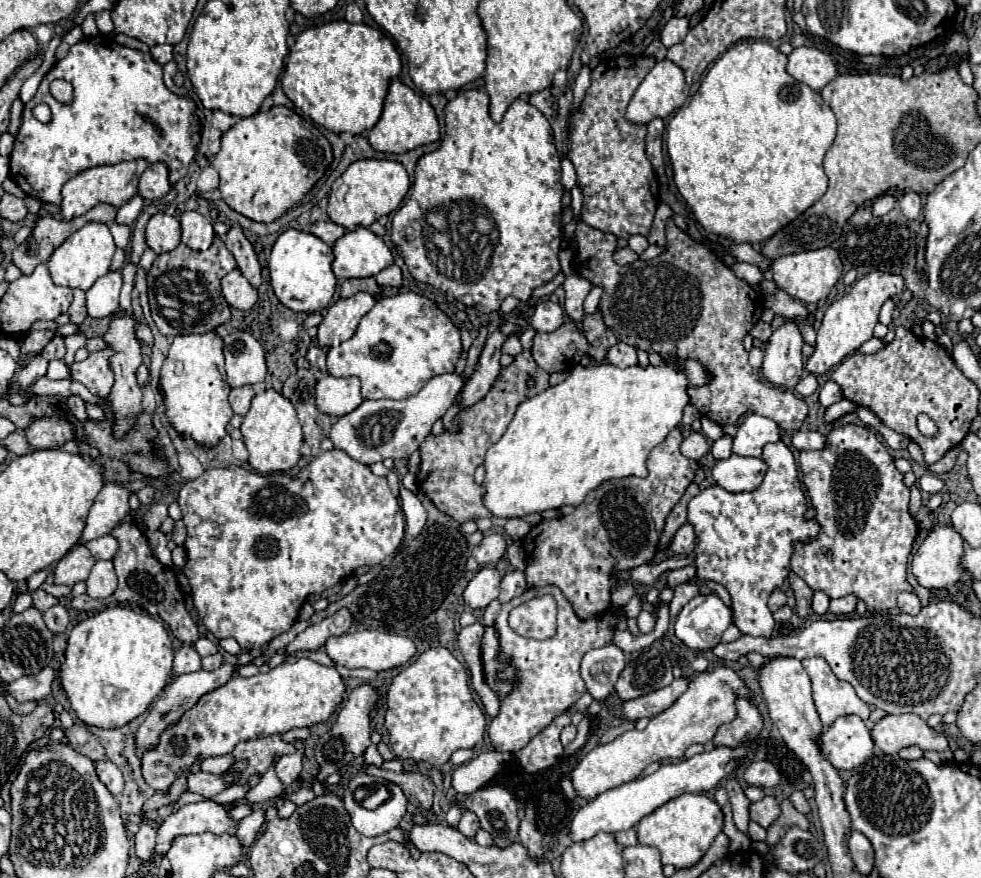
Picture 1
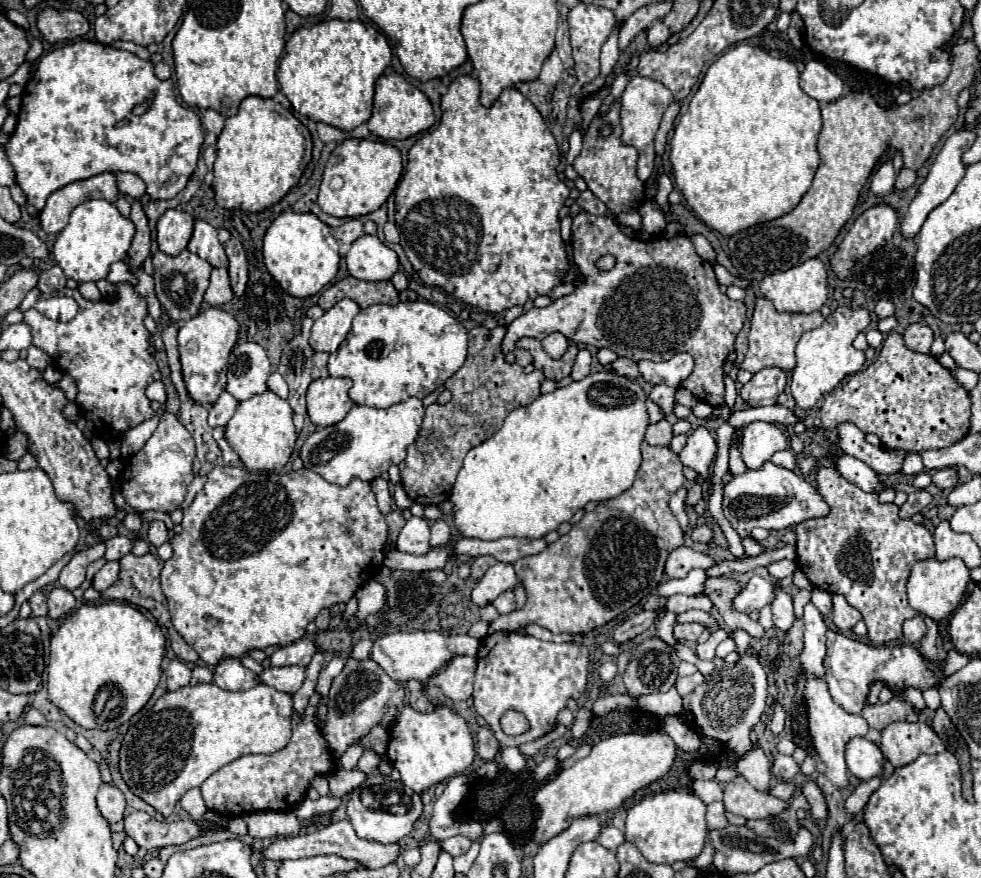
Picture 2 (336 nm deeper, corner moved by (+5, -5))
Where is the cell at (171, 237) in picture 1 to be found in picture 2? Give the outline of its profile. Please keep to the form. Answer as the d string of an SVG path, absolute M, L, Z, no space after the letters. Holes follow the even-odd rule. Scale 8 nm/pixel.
M166 210L158 220L158 246L164 254L178 256L190 242L194 230L194 218L188 212Z

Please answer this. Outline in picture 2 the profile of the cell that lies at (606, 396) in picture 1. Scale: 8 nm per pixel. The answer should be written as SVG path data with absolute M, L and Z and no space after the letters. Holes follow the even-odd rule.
M596 372L592 376L586 376L580 382L572 382L566 388L558 388L552 394L542 394L530 406L522 406L522 408L512 410L504 418L502 428L494 436L490 436L488 440L484 440L478 446L474 446L466 454L464 466L458 472L458 478L456 478L452 492L450 492L450 502L454 504L452 512L454 512L456 528L460 530L462 536L478 538L478 540L498 540L498 538L506 538L506 536L510 536L510 538L544 538L548 532L558 530L558 526L562 522L568 522L576 514L576 510L584 508L590 500L604 502L604 500L620 496L622 492L626 492L632 486L636 472L640 468L640 462L642 462L640 444L644 440L646 428L648 428L648 416L646 416L646 394L644 394L644 390L638 386L638 382L632 382L624 376L618 376L616 372Z

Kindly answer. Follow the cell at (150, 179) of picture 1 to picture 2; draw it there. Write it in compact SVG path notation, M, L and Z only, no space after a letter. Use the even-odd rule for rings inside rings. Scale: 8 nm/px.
M116 172L116 182L118 182L118 190L132 198L132 200L138 200L144 196L146 192L146 186L144 182L136 176L136 174L128 174L128 172Z

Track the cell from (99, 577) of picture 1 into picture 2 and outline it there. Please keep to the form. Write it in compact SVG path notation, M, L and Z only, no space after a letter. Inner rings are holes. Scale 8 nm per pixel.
M106 562L102 566L102 570L94 576L92 580L92 586L100 592L104 592L106 588L110 588L116 580L118 580L118 570L120 570L120 564L118 562Z

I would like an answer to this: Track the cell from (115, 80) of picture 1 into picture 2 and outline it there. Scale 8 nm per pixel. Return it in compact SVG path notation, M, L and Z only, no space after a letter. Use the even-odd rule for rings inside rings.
M78 40L64 44L40 58L32 80L24 88L18 124L4 144L4 150L14 168L16 184L24 190L28 204L40 212L46 204L46 198L58 188L102 172L132 172L140 176L144 184L148 184L148 196L152 200L174 198L192 176L202 142L204 132L198 114L178 104L172 80L158 80L150 60L142 60L130 52L116 50L100 42ZM148 100L150 106L142 116L132 114L136 104ZM122 120L128 120L128 124L120 126Z

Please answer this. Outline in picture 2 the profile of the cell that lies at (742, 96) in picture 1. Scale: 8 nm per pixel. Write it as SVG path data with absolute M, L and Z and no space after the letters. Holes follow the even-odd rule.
M736 44L710 64L688 112L682 114L670 140L670 162L676 186L688 206L712 230L732 236L748 226L780 218L794 210L808 192L820 164L816 140L822 126L820 106L800 88L800 72L786 58L774 58L766 50Z

